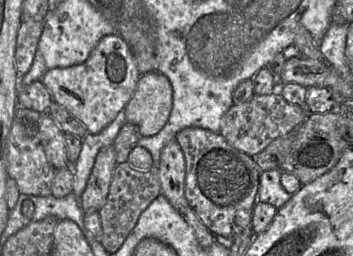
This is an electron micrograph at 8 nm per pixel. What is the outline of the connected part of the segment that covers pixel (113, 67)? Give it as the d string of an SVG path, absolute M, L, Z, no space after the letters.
M119 34L100 39L81 64L47 69L41 81L53 101L63 106L87 129L96 134L107 127L133 96L141 74L128 43Z

